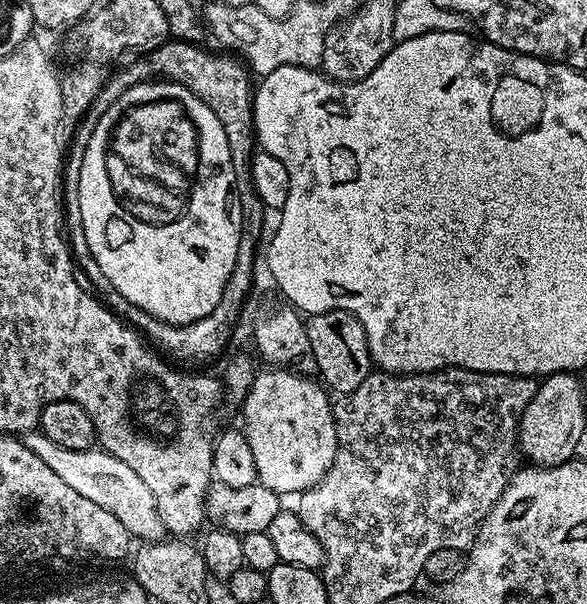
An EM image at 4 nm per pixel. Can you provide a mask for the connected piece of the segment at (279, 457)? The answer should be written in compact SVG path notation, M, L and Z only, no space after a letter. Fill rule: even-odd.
M294 370L263 371L241 401L241 431L249 438L249 450L253 450L258 483L280 494L298 494L313 487L333 462L337 450L333 400L322 383Z

